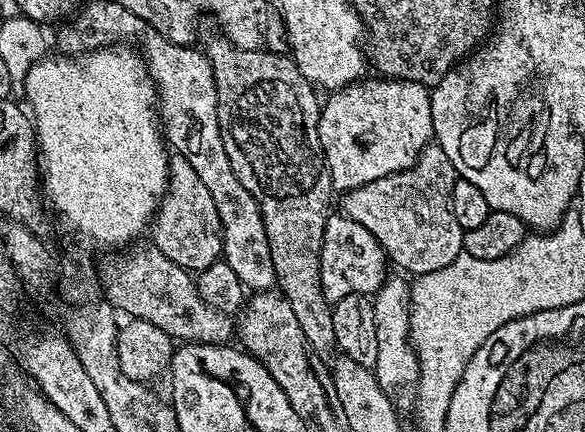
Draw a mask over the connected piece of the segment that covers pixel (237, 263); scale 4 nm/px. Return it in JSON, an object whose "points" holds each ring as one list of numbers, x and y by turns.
{"points":[[164,31,145,32,141,36,141,48,145,67,149,69,149,76,157,90,157,108,159,109,159,123,163,135,171,145,172,151,178,156,186,156,191,162,195,174,207,186,211,198,215,198,215,210,219,210,221,223,221,247,223,258,239,274,239,282,245,284,249,290,269,290,274,287,273,263,269,257,267,237,261,213,257,211,257,203,253,195,246,190,243,182,235,178,235,170,231,170,231,158,227,158,227,150,223,146,223,138,219,130,217,117,217,95,215,94,215,78,211,70,211,62,204,51,193,48,189,44,177,44,169,39]]}

